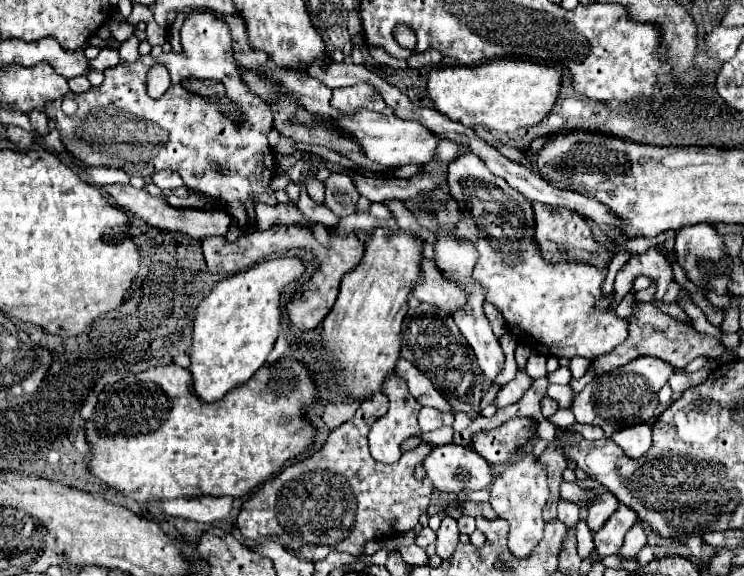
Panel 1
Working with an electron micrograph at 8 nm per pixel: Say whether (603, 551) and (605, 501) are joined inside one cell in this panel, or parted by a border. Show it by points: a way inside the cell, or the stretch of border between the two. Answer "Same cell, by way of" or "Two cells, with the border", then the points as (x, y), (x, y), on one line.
Two cells, with the border (594, 532), (600, 530), (601, 526), (604, 526), (604, 523), (613, 515), (613, 512), (616, 512), (616, 509), (618, 509), (619, 503)

